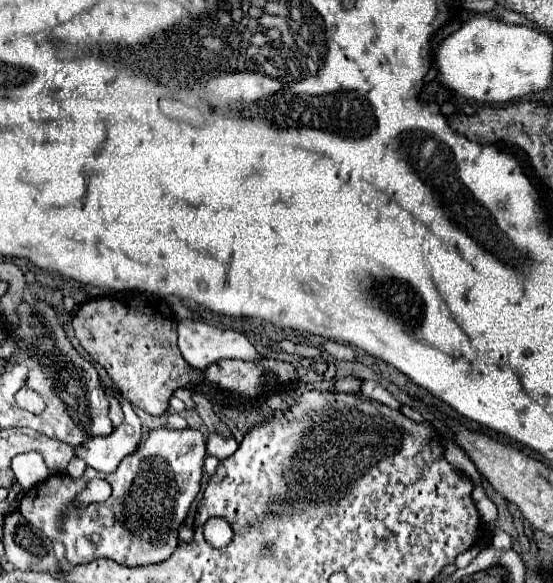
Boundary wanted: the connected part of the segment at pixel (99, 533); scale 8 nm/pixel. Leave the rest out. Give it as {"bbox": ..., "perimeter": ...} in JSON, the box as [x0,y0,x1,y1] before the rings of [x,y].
{"bbox":[22,427,206,567],"perimeter":[[[160,427],[150,431],[146,441],[134,453],[124,457],[114,473],[104,475],[112,485],[112,495],[104,503],[70,509],[68,515],[60,513],[90,479],[98,477],[96,469],[86,467],[80,479],[66,473],[50,475],[44,485],[22,497],[22,513],[28,523],[42,529],[46,537],[64,543],[64,557],[70,565],[86,565],[100,557],[108,557],[126,567],[162,563],[180,543],[178,529],[200,491],[204,457],[206,441],[200,431]]]}

